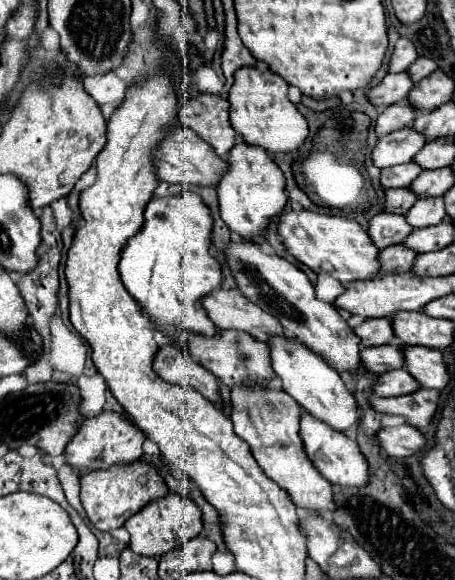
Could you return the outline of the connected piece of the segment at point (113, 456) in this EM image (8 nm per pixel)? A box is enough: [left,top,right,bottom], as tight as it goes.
[65,411,147,475]

